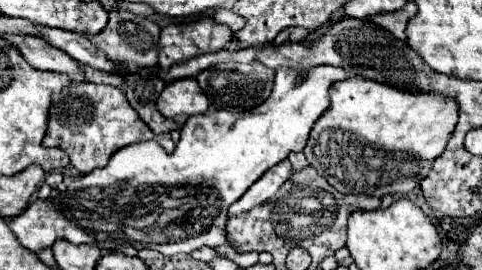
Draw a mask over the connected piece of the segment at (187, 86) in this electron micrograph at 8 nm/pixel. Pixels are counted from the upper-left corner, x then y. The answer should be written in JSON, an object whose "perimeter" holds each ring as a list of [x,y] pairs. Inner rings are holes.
{"perimeter":[[[179,78],[167,84],[157,98],[157,108],[165,118],[177,114],[203,114],[207,112],[209,100],[195,78]]]}

